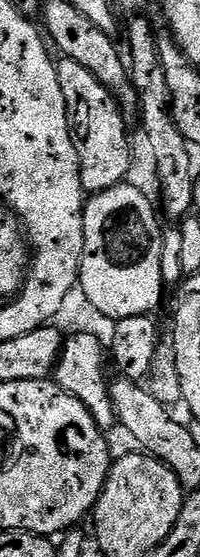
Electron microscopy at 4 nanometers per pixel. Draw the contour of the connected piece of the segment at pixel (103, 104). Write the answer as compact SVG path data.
M64 58L56 61L59 74L59 90L63 90L65 105L69 111L69 129L75 142L77 157L81 163L81 187L86 193L96 194L122 183L129 172L129 136L125 133L125 120L121 117L122 105L112 92L108 92L79 62Z

